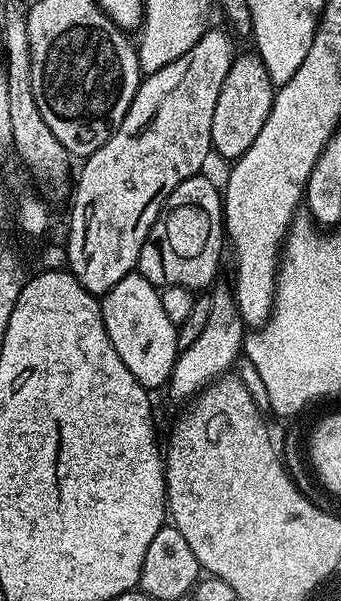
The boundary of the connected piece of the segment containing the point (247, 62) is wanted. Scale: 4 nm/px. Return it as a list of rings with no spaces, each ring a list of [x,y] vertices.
[[[257,54],[250,55],[236,55],[213,111],[211,147],[215,156],[224,156],[227,162],[238,160],[249,146],[253,146],[253,138],[261,134],[261,126],[265,126],[265,118],[269,118],[269,110],[275,101],[276,89],[263,60]]]

